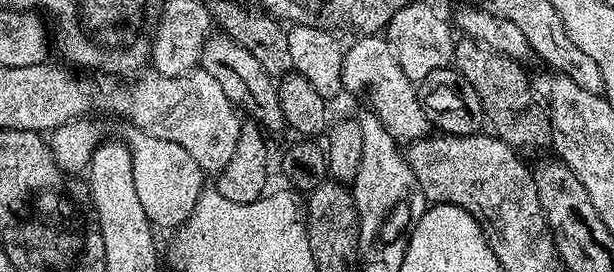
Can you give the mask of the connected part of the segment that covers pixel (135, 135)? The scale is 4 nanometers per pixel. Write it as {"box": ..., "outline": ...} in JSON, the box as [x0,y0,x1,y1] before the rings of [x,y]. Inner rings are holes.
{"box":[123,126,205,229],"outline":[[[130,126],[127,131],[123,137],[131,150],[134,161],[134,185],[137,186],[137,197],[141,200],[146,216],[149,217],[152,226],[159,229],[181,227],[192,215],[205,189],[203,168],[191,153],[173,141],[146,135],[139,127]]]}

